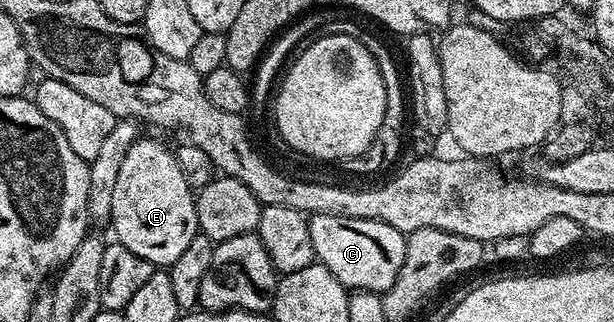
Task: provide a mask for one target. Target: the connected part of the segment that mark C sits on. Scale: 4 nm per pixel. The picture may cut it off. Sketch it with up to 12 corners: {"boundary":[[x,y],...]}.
{"boundary":[[312,213],[318,264],[348,291],[382,295],[407,238],[373,219]]}

